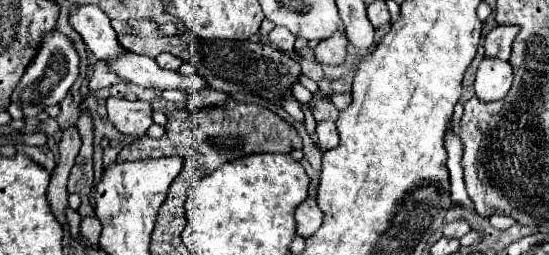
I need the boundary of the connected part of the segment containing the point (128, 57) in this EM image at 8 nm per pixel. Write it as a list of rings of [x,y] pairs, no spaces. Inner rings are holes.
[[[126,53],[118,57],[116,61],[108,61],[112,71],[118,73],[118,77],[142,85],[142,87],[154,87],[158,91],[164,89],[182,89],[186,97],[208,89],[208,83],[194,75],[194,77],[184,77],[180,71],[164,71],[156,65],[154,59],[136,55],[136,53]]]

